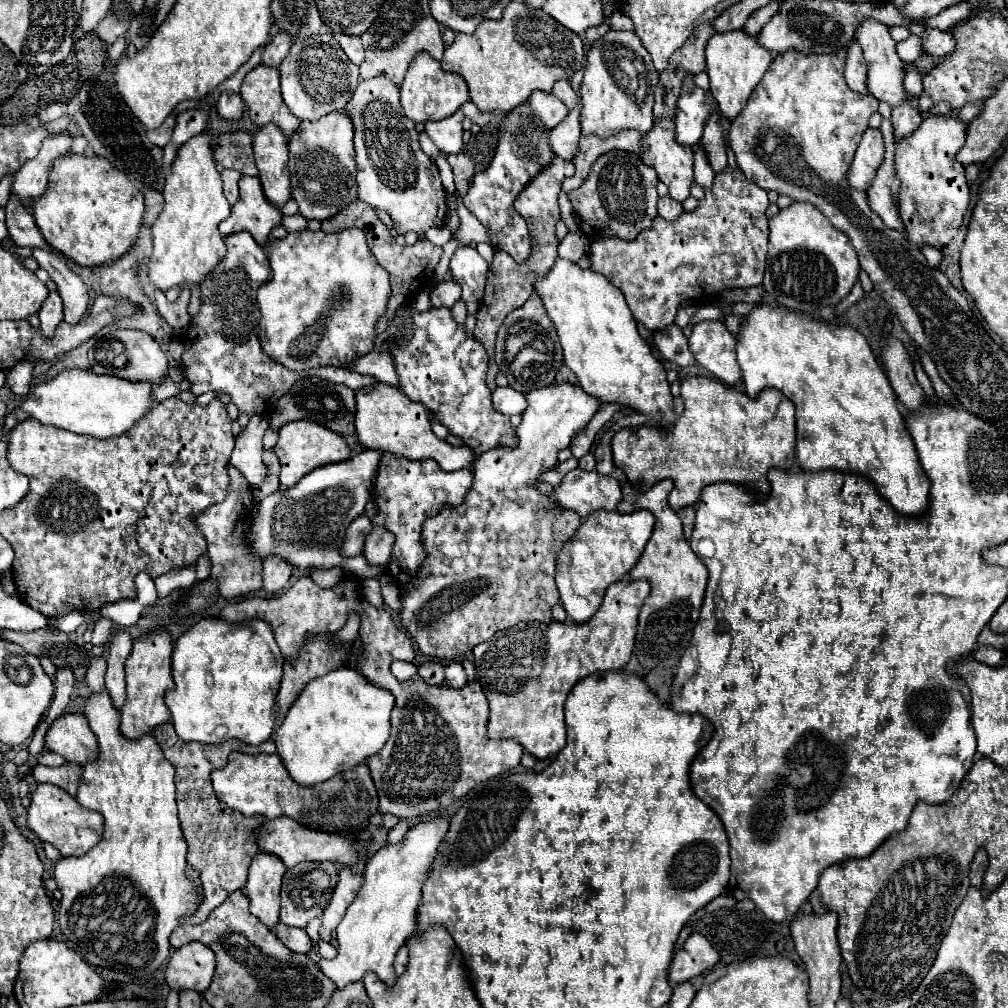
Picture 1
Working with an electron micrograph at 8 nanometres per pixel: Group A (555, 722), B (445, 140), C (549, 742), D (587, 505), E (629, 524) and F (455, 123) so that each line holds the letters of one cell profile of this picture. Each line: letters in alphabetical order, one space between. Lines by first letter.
A C
B F
D
E

